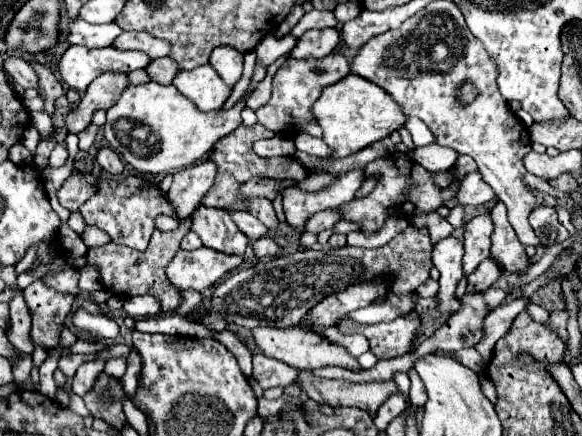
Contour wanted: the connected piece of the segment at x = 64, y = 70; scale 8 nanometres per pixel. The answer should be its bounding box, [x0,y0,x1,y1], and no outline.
[58,46,150,92]

